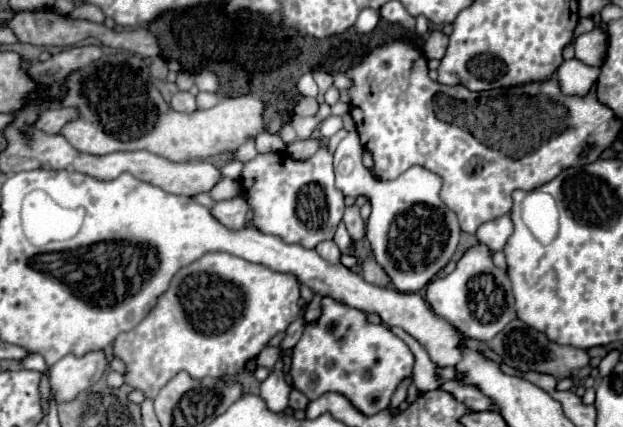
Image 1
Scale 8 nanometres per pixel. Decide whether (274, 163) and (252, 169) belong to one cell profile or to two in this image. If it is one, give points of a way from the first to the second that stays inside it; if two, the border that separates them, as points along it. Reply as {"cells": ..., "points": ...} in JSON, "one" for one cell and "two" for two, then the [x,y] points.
{"cells":"one","points":[[263,164]]}

